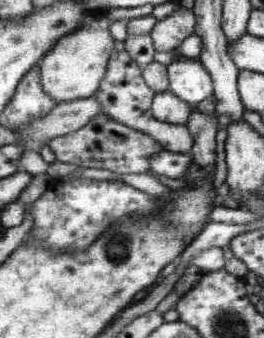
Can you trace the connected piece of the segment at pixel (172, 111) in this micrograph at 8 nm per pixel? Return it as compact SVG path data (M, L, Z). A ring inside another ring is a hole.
M167 90L154 93L150 111L152 112L152 117L159 122L186 126L192 107Z

